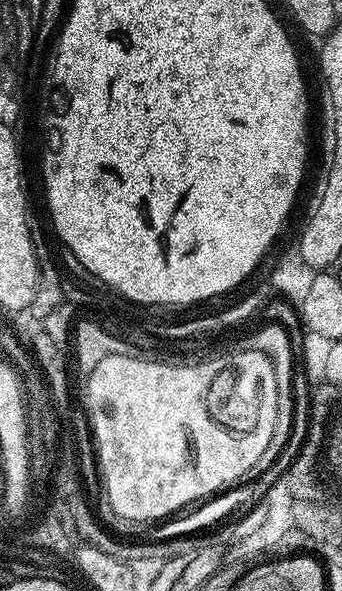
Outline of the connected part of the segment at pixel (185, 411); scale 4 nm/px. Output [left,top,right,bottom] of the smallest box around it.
[82,349,277,525]

